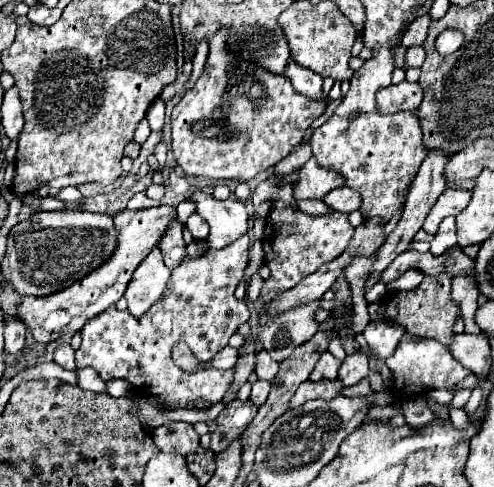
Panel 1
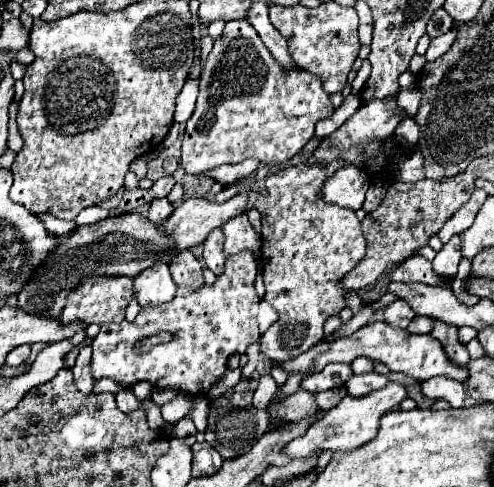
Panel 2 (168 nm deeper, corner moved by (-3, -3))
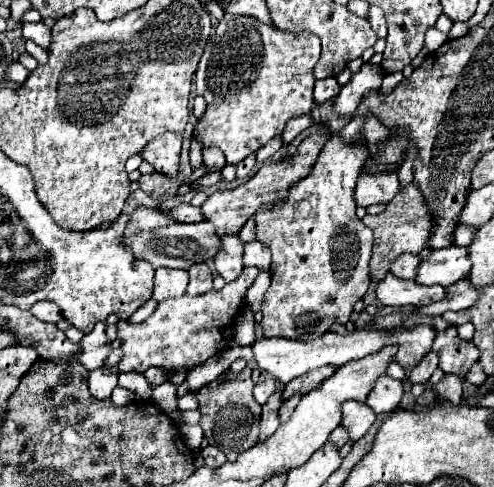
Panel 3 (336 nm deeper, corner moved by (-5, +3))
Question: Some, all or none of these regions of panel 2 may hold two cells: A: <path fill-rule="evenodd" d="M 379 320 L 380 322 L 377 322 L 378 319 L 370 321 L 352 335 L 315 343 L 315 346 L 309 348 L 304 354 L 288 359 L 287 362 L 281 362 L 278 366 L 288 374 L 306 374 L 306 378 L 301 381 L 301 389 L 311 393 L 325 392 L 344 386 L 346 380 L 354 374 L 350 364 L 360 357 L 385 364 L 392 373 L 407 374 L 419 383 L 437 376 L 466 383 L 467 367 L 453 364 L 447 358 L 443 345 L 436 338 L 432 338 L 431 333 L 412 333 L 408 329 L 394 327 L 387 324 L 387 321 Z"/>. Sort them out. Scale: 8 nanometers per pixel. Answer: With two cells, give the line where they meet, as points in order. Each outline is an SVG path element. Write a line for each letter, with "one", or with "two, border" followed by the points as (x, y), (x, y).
A: two, border (349, 365), (342, 362), (327, 363), (316, 373), (306, 375)

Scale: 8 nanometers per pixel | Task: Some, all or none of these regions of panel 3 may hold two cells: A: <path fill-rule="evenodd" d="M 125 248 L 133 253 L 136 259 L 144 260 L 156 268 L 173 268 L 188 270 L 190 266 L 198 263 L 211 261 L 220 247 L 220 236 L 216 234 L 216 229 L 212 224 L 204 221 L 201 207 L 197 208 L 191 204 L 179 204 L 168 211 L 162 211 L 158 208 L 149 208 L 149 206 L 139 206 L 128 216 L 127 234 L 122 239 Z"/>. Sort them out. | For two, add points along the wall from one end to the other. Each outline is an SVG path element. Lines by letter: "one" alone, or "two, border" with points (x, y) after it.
A: two, border (166, 211), (179, 222), (203, 221)

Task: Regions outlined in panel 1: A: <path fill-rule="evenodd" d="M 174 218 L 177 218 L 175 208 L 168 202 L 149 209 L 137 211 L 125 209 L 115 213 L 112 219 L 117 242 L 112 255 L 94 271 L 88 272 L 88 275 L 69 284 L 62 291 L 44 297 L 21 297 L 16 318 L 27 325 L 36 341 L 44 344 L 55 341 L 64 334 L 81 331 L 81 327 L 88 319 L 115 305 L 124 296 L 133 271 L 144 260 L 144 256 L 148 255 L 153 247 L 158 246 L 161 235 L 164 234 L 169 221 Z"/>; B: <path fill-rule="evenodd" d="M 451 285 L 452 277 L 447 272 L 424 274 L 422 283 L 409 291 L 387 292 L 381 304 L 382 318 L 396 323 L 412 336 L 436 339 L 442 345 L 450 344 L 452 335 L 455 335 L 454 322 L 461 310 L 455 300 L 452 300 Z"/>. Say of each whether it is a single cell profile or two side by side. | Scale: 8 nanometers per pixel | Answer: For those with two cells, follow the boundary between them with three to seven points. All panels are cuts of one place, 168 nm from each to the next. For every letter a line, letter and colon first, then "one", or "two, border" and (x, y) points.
A: one
B: one

